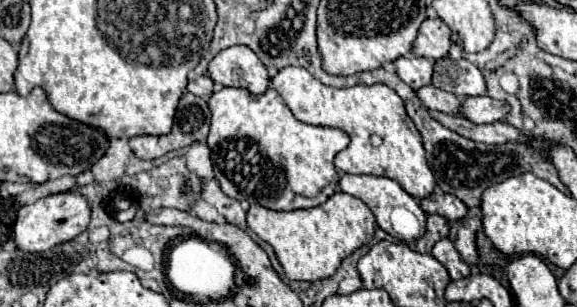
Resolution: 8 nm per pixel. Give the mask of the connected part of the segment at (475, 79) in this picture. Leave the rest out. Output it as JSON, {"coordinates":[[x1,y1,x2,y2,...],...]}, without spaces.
{"coordinates":[[465,58,437,60,435,72,433,72,433,86,441,88,445,92,451,92,459,98,481,96,487,92,487,84,485,84,481,70]]}

